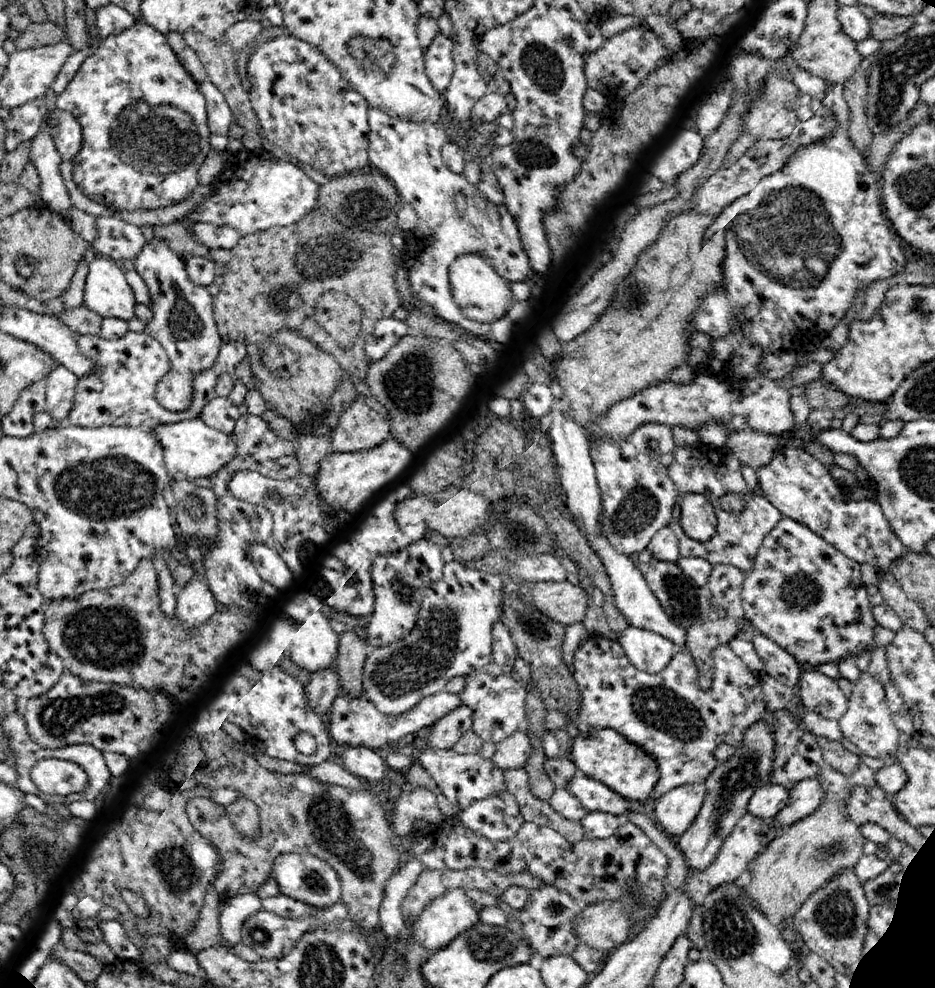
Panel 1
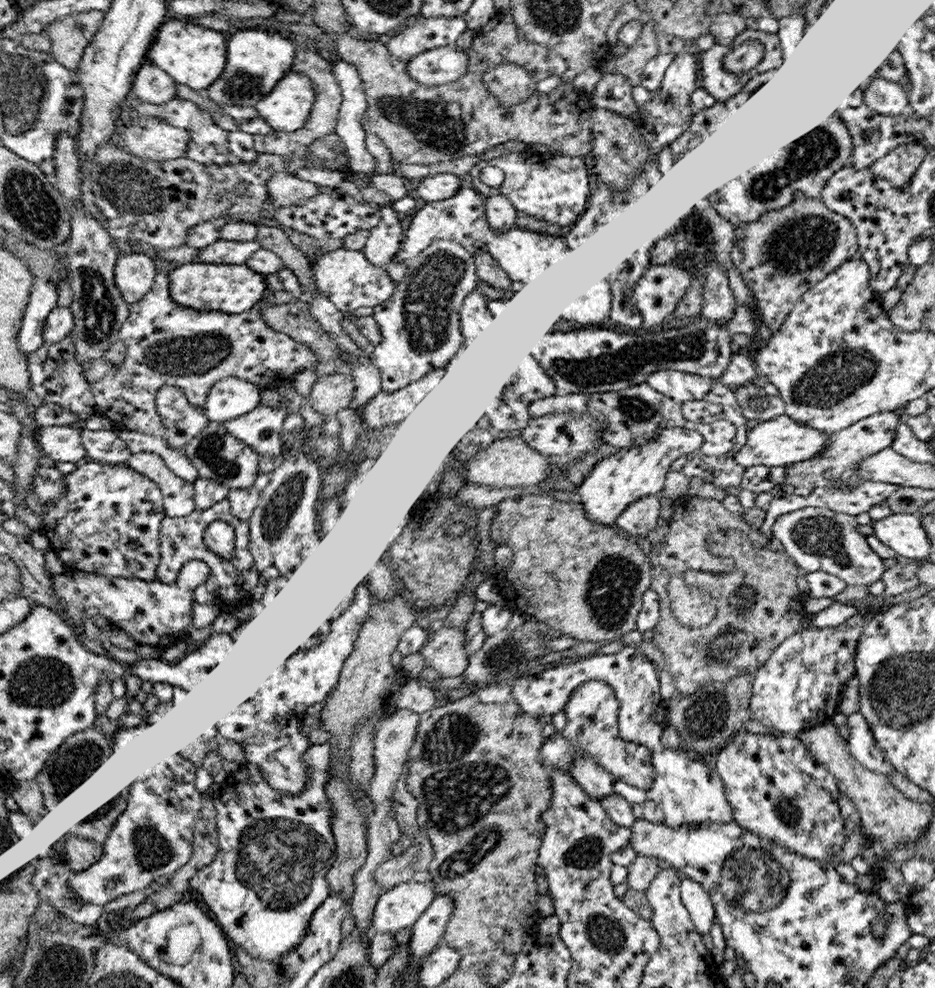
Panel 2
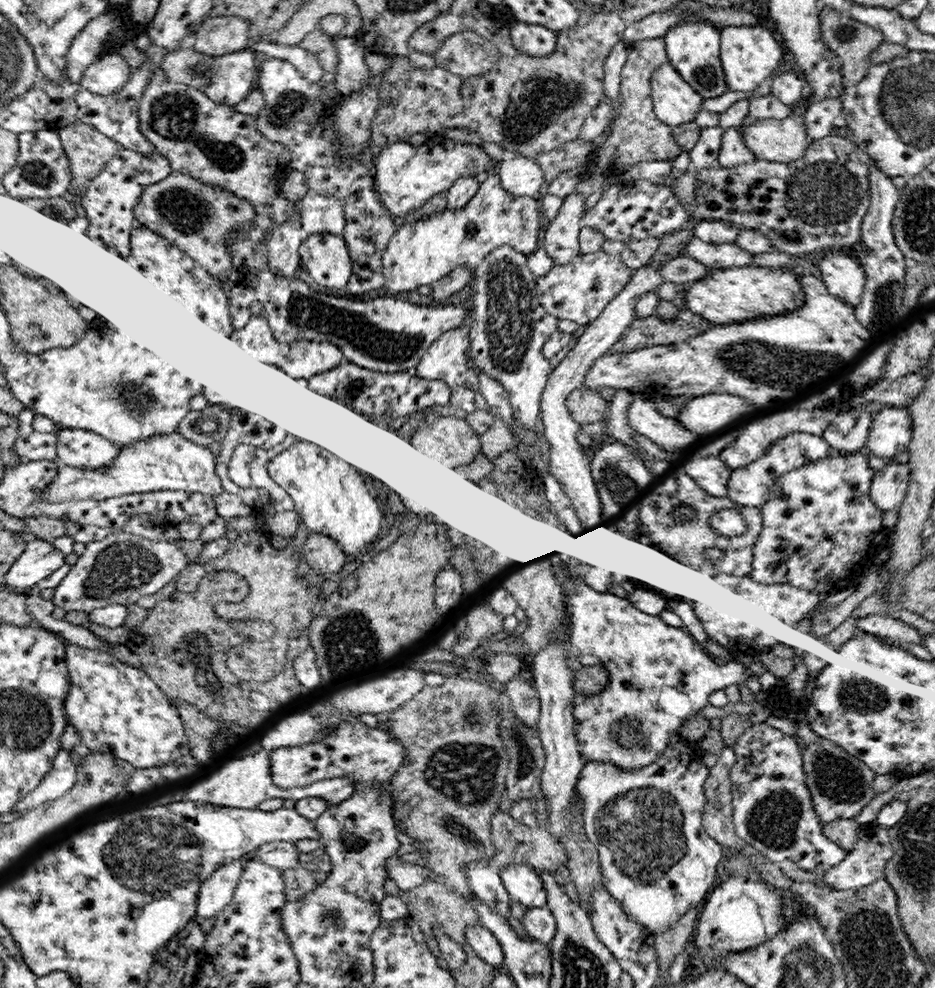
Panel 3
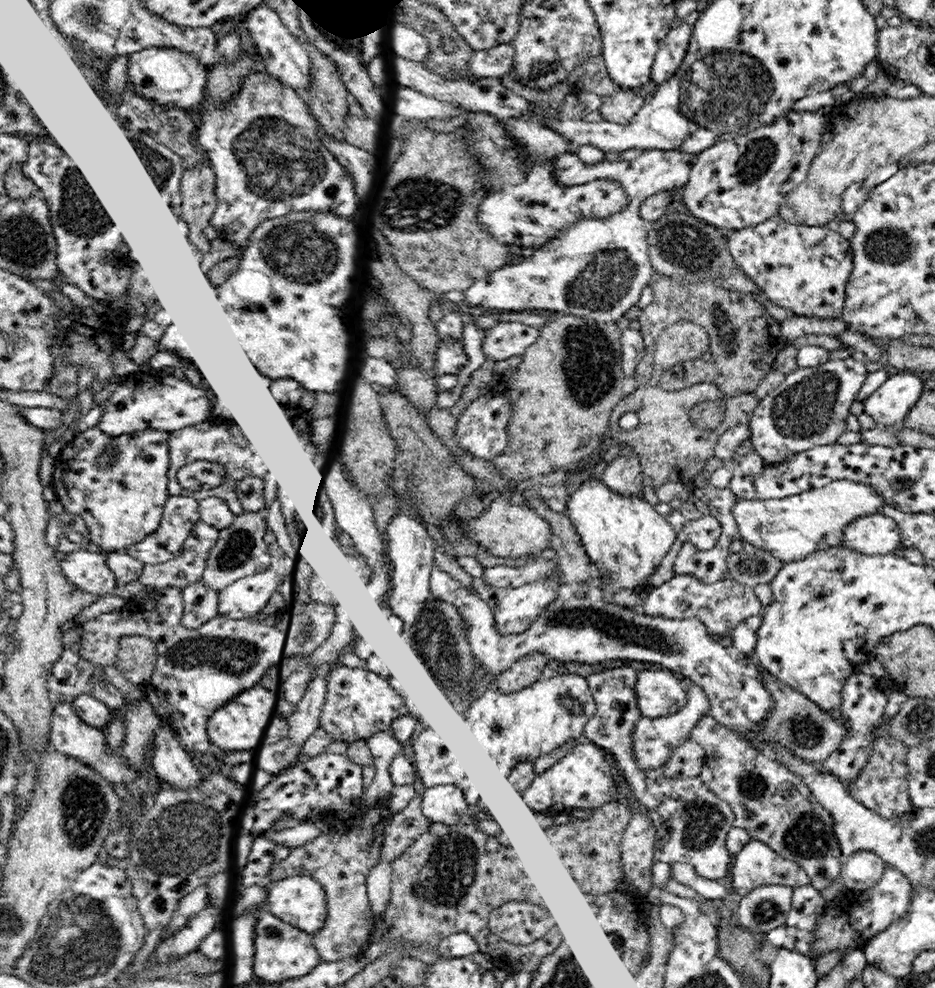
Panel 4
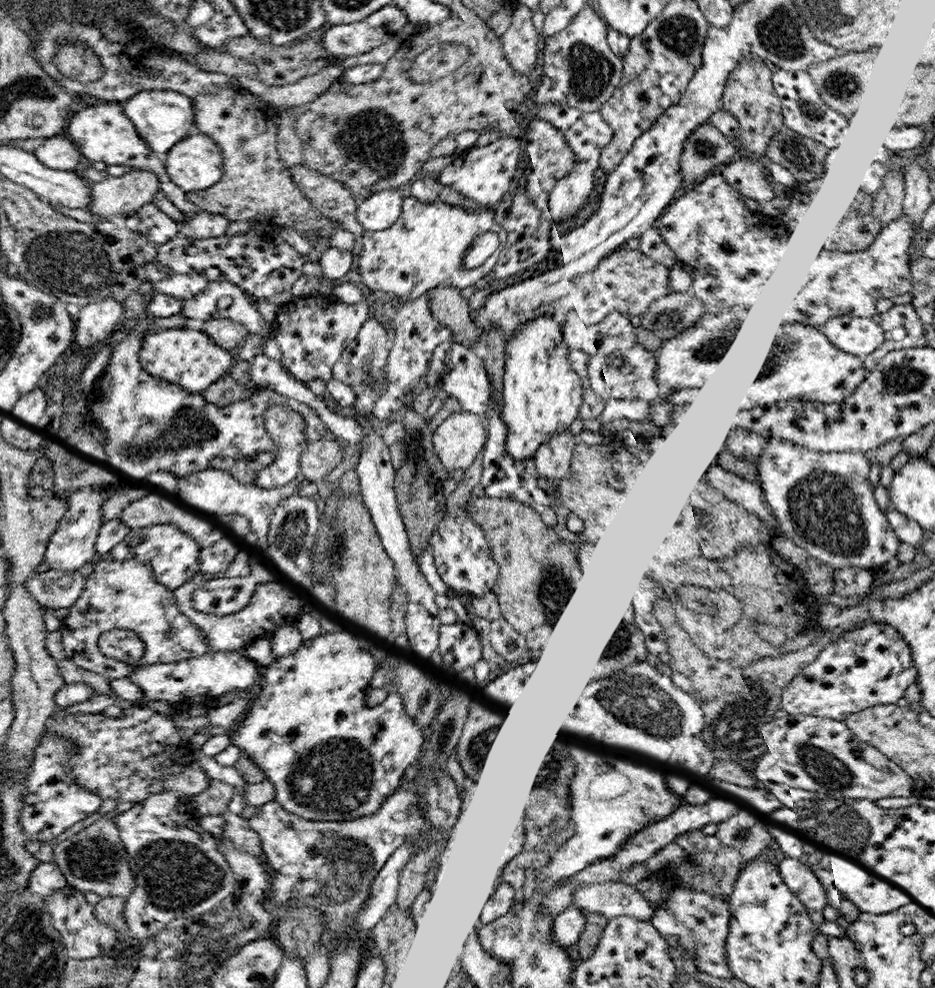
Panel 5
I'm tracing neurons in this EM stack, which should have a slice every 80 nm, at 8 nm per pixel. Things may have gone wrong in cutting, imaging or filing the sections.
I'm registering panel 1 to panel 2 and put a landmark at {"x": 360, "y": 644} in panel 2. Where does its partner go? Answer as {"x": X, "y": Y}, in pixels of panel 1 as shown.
{"x": 604, "y": 407}

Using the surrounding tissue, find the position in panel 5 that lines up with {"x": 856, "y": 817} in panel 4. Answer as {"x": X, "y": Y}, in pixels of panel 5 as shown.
{"x": 722, "y": 61}

